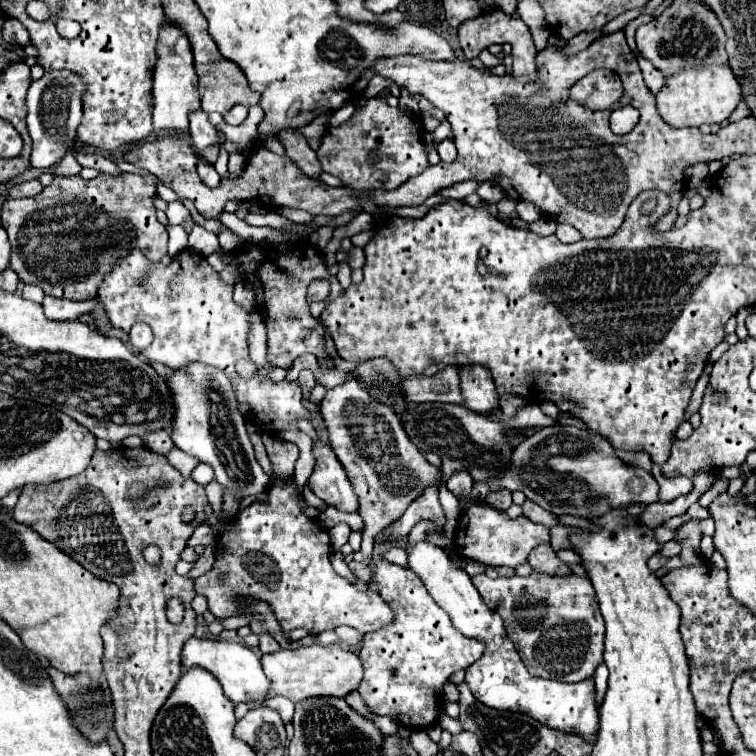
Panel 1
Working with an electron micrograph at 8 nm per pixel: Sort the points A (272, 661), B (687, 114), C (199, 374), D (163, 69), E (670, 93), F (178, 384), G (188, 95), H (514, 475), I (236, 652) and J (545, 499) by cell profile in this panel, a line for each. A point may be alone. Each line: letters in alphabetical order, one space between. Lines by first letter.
A
B E
C F
D G
H J
I

